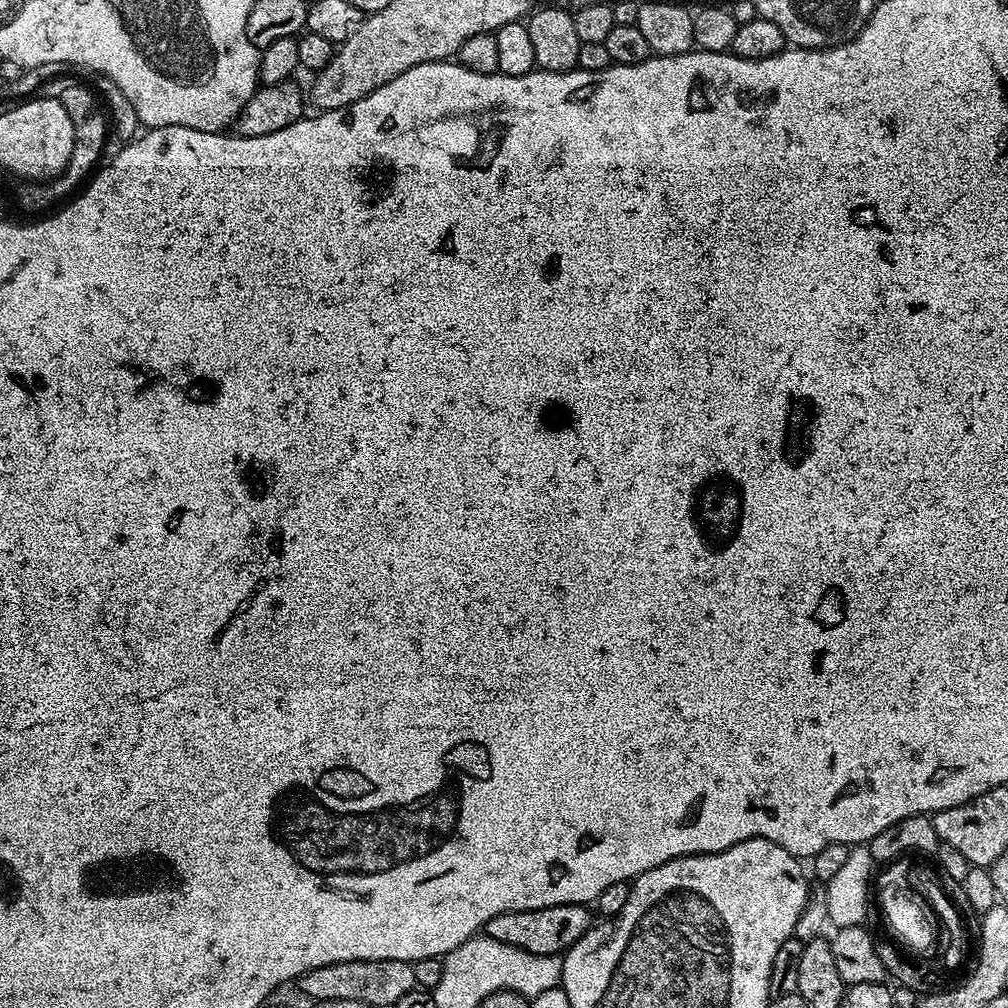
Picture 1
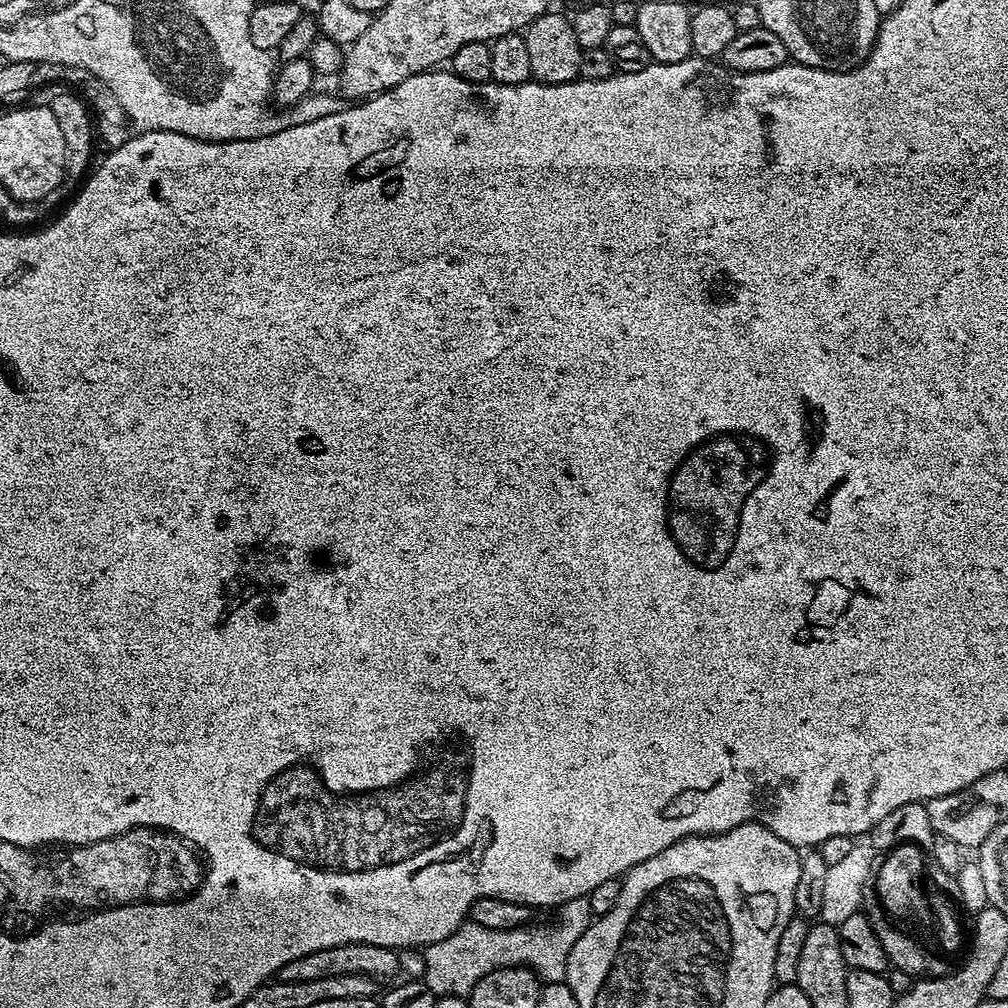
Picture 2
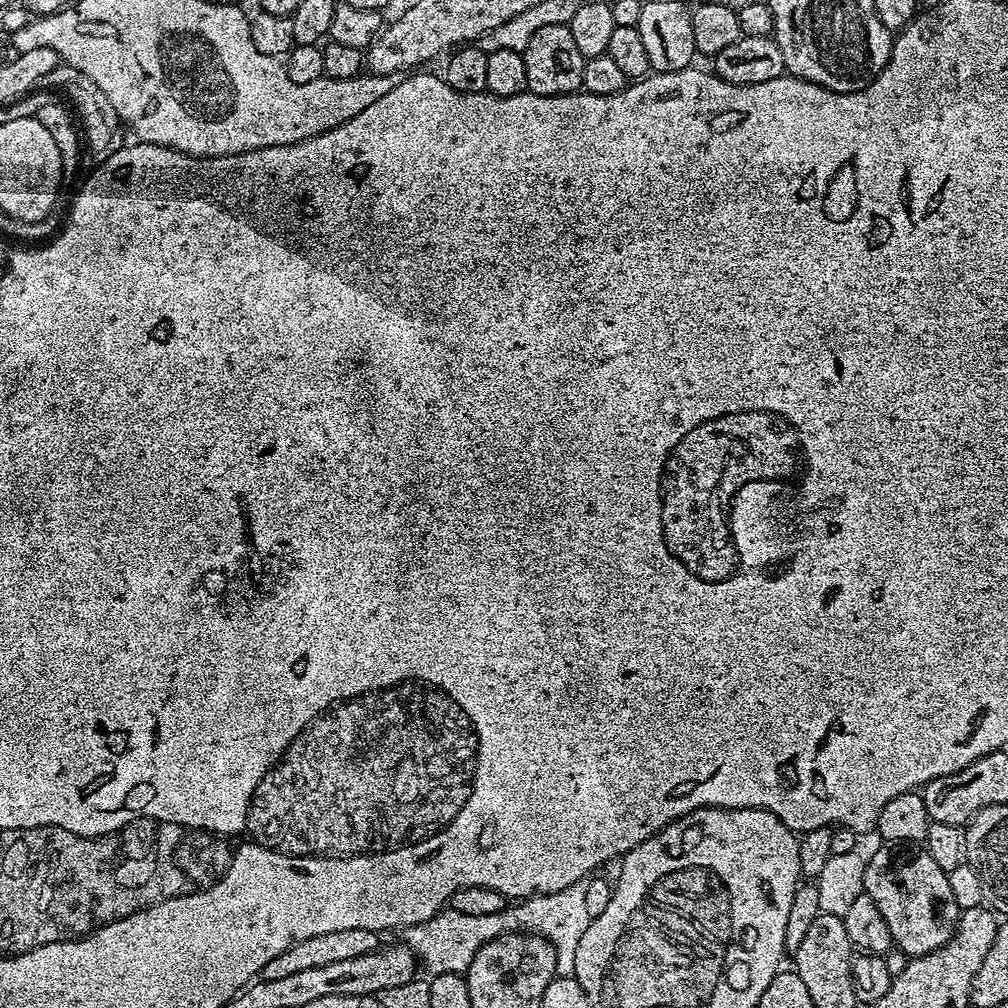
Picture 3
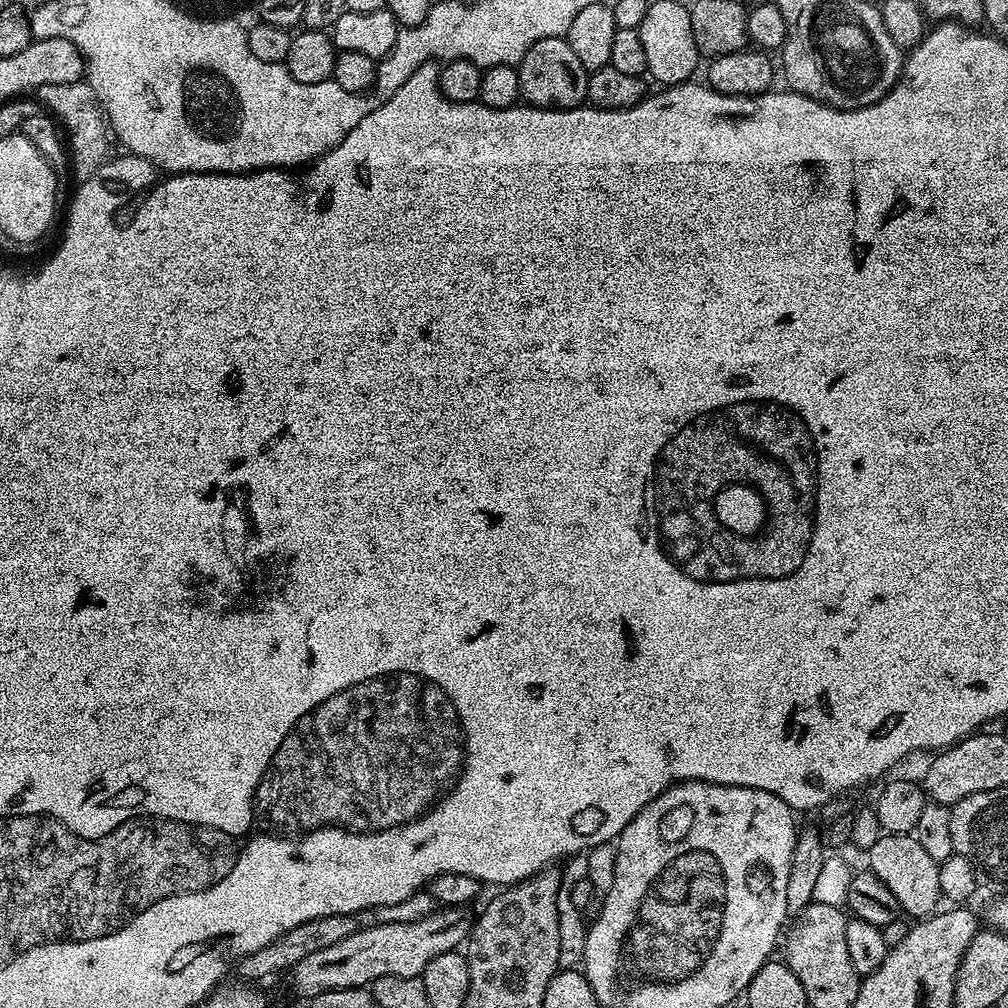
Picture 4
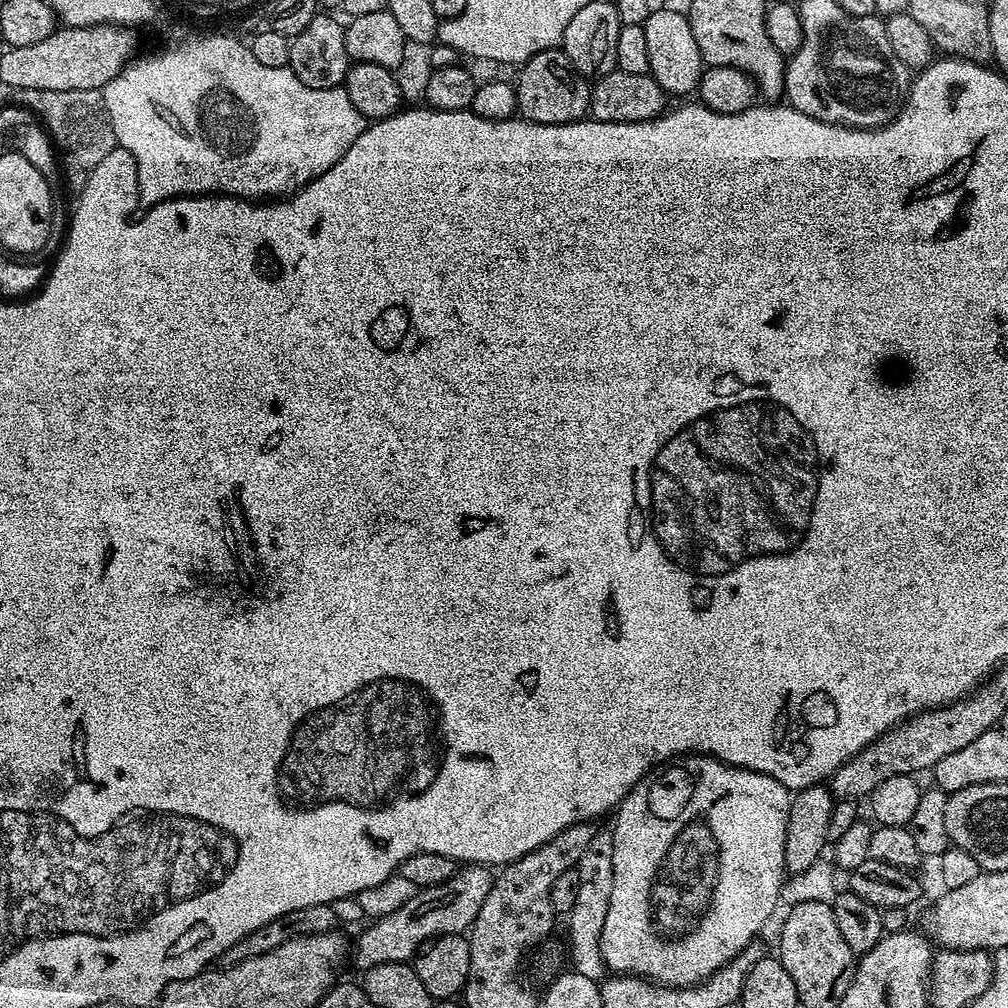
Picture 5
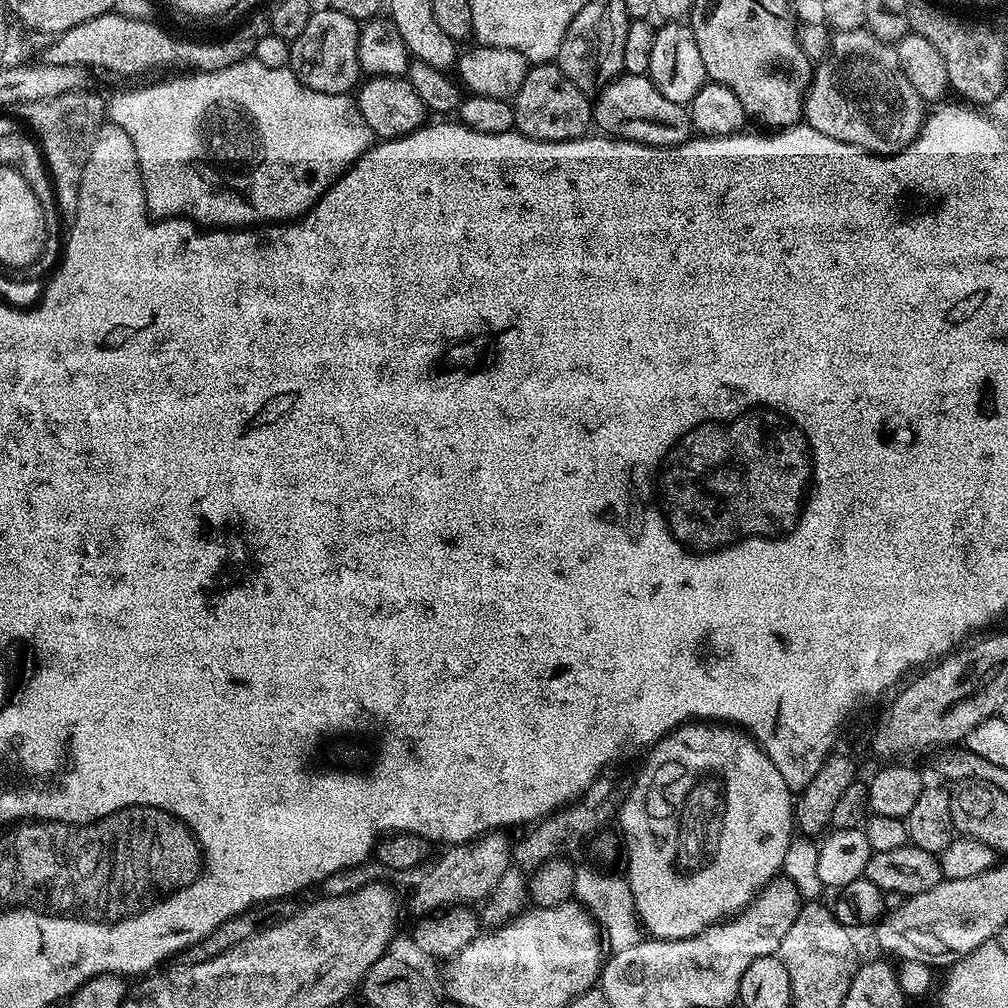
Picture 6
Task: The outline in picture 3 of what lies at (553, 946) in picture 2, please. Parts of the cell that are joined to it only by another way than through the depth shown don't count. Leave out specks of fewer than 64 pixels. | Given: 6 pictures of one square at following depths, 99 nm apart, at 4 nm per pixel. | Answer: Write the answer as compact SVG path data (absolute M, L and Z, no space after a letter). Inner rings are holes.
M585 879L578 880L554 894L525 897L513 903L516 904L513 908L512 905L505 907L498 914L458 914L458 910L448 906L434 918L403 929L402 936L415 953L419 967L437 976L467 973L476 951L494 938L508 932L535 934L554 946L557 976L570 976L574 970L574 950L578 950L578 942L582 942L582 934L586 934L586 926L592 921L592 915L586 910L587 884Z

